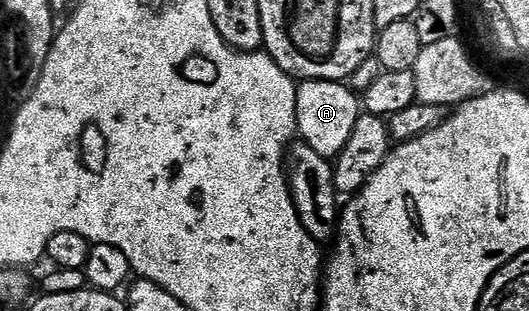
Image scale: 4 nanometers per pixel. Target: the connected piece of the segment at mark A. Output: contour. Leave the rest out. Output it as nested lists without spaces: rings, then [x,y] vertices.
[[[300,80],[296,89],[296,131],[299,139],[308,144],[322,158],[335,161],[350,136],[354,134],[354,122],[358,122],[362,100],[347,83],[338,80]]]

